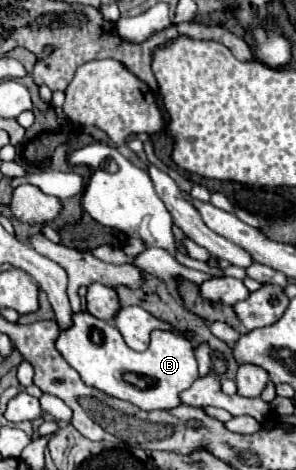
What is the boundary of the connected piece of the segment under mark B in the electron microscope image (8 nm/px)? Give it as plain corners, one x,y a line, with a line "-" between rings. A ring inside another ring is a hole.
81,312
73,316
73,326
59,334
55,346
61,356
79,372
87,386
97,388
113,398
131,402
141,410
177,408
181,404
179,394
199,378
193,342
171,330
153,330
149,348
145,352
135,352
125,344
121,332
113,324
93,318
89,312
-
125,374
143,378
143,388
127,382

